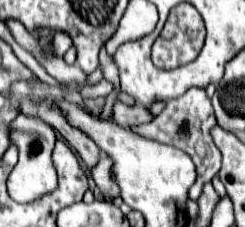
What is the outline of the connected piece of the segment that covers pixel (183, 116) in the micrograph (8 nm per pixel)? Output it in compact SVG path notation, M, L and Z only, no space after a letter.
M193 87L187 93L183 93L181 97L171 99L167 103L167 107L151 123L131 127L131 131L145 137L145 139L153 139L157 143L183 149L193 159L193 163L197 167L197 179L193 183L193 191L189 191L189 199L195 201L201 195L203 185L209 183L217 175L217 171L221 169L221 153L217 151L217 147L215 147L215 143L213 143L213 139L209 135L209 131L211 131L211 127L215 127L215 123L217 121L215 121L215 115L213 115L211 99L207 97L205 89Z

